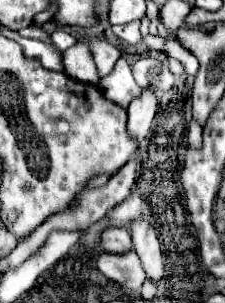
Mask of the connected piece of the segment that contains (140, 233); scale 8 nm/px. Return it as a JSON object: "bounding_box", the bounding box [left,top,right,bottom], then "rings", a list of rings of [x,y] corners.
{"bounding_box":[131,221,165,283],"rings":[[[133,221],[131,223],[131,237],[133,237],[133,249],[139,255],[147,277],[153,283],[161,281],[165,277],[163,253],[161,253],[161,243],[159,243],[155,229],[147,221]]]}

